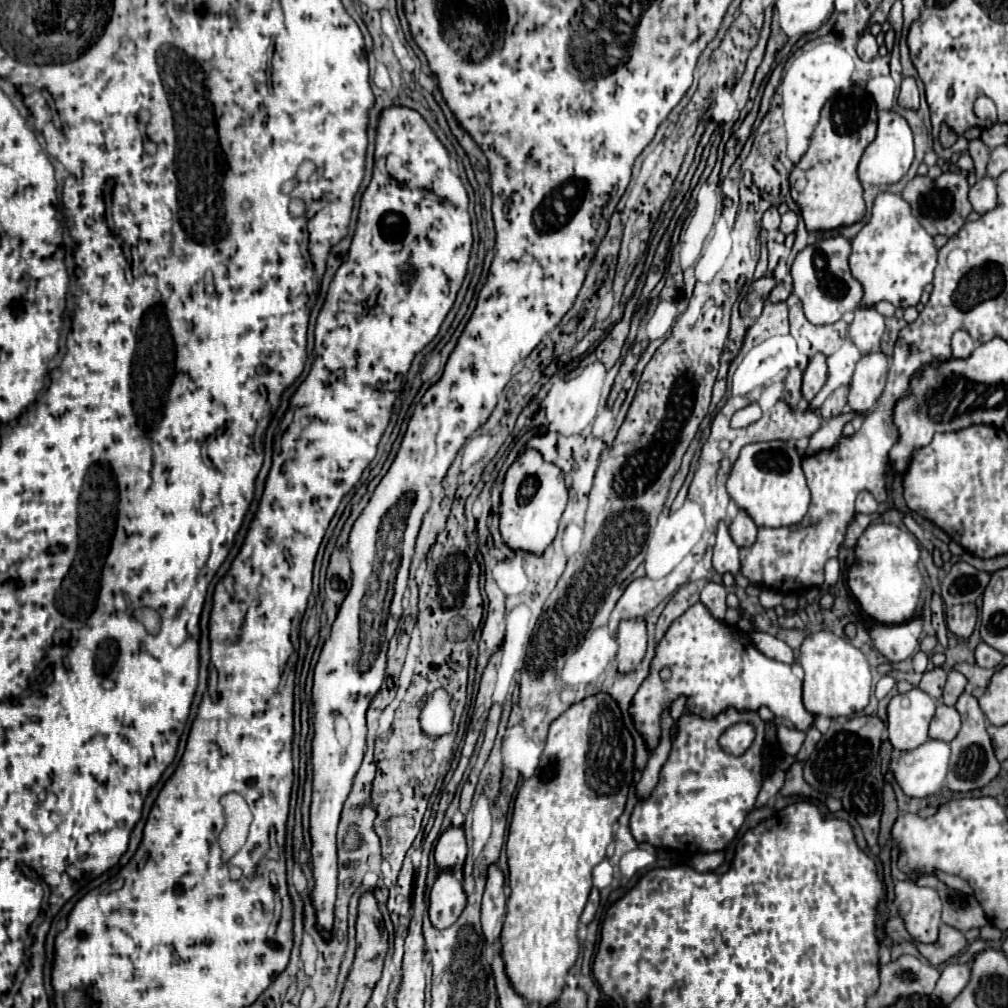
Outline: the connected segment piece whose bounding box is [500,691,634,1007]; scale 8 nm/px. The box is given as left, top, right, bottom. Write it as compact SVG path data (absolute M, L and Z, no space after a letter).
M596 693L588 699L582 699L578 703L574 703L572 707L568 707L552 725L548 731L548 739L546 739L546 747L542 751L540 757L540 765L536 769L536 773L530 779L524 779L522 787L518 789L516 801L514 801L514 813L512 813L512 821L510 821L510 831L508 831L508 843L506 843L506 853L508 853L508 867L510 867L510 899L506 903L506 919L504 919L504 929L500 935L500 943L502 943L502 959L506 963L506 975L510 977L510 983L514 985L514 989L518 989L518 993L522 993L522 997L526 997L528 1001L536 1001L538 1005L546 1007L550 1003L554 1003L558 999L558 993L562 993L564 989L564 979L568 969L576 963L576 957L580 953L580 943L576 937L578 931L578 921L582 915L582 909L588 901L590 889L592 889L592 869L606 859L606 847L612 843L614 839L614 823L618 821L618 817L622 815L624 807L626 807L626 799L628 799L628 791L634 779L634 739L630 735L630 731L624 727L622 721L622 713L620 707L616 703L616 699L612 699L610 693Z

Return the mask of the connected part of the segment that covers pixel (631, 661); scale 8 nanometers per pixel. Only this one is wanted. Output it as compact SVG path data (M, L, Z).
M642 617L622 621L618 627L616 639L620 645L618 653L616 653L618 671L620 673L634 671L646 655L646 641L648 641L646 621Z

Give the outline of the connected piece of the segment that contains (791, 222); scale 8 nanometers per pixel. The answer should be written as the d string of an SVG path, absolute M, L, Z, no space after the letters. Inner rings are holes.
M794 211L784 213L784 215L782 215L780 231L782 231L784 235L790 235L790 233L794 233L794 231L796 231L796 223L798 223L798 217L796 217L796 213L794 213Z

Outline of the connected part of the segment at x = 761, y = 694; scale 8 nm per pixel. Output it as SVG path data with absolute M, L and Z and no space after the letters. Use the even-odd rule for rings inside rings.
M702 603L688 609L678 617L678 621L674 621L674 625L670 625L666 637L656 647L648 679L634 695L630 713L636 729L650 743L650 749L660 741L662 709L670 707L678 695L686 695L688 711L700 717L716 717L726 711L726 707L758 711L760 705L768 705L770 711L790 729L806 731L816 721L816 715L806 711L802 703L802 679L792 673L790 665L762 655L748 637L742 639L742 635L736 633L736 627L716 621ZM664 667L672 671L668 681L660 679L660 671Z

